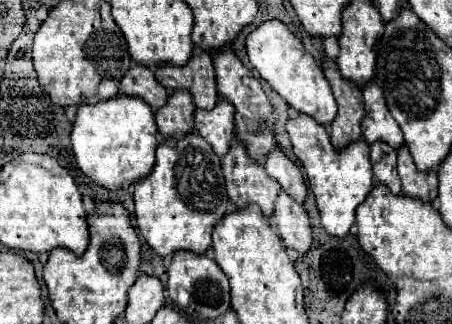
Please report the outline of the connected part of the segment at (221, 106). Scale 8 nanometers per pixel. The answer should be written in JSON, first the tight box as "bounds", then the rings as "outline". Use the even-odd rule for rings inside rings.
{"bounds":[195,96,235,156],"outline":[[[219,96],[219,102],[211,110],[195,110],[195,132],[199,132],[215,150],[215,154],[223,156],[227,154],[227,146],[233,138],[233,128],[235,128],[235,108],[231,102]]]}

